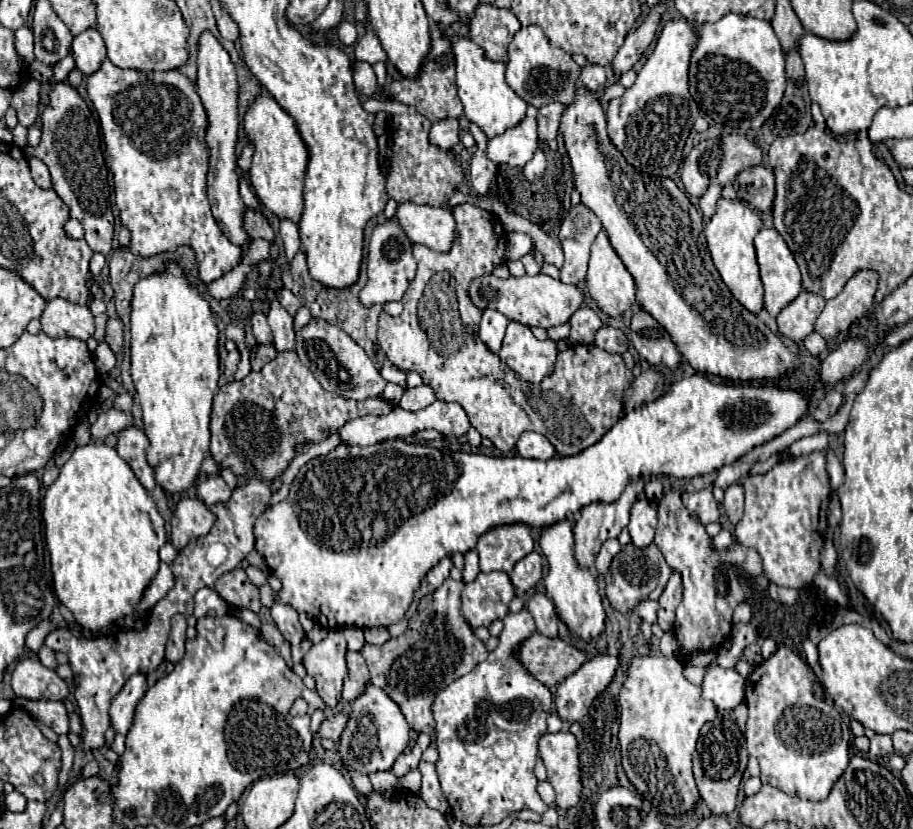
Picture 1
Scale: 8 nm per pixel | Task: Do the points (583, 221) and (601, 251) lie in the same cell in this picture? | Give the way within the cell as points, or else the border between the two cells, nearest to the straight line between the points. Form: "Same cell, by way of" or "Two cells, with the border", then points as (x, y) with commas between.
Two cells, with the border (586, 279), (588, 262), (590, 259), (590, 250), (592, 244), (595, 242), (595, 239), (597, 238), (597, 235), (602, 230)

